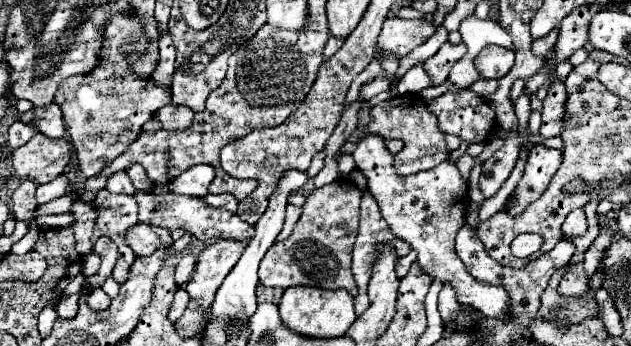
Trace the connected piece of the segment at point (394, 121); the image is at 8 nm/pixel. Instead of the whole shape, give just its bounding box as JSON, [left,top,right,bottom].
[340,95,450,175]

